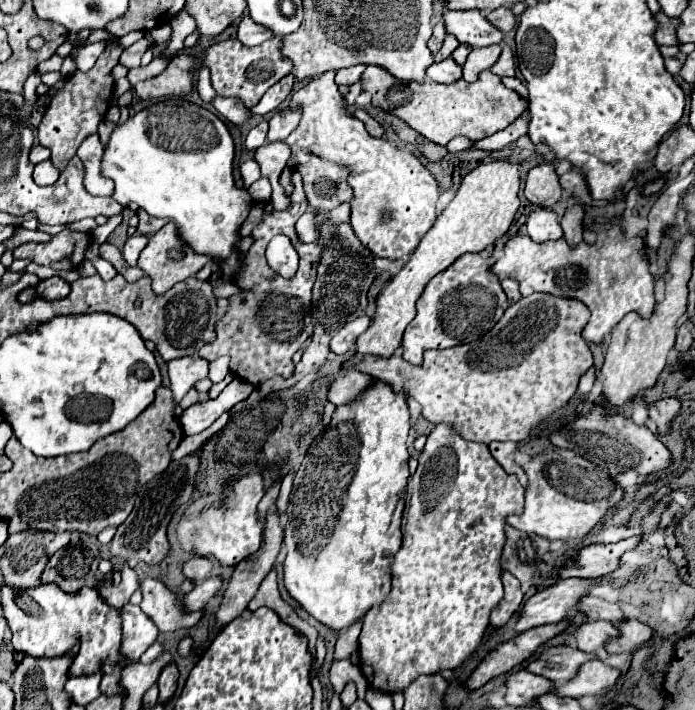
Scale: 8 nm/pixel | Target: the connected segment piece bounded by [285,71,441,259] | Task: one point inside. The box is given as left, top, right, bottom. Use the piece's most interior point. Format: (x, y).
(395, 204)

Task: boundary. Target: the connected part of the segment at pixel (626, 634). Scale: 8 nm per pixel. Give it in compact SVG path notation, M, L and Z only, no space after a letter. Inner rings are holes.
M629 619L627 623L619 625L619 629L621 629L621 637L611 641L609 647L605 647L611 655L633 653L633 651L641 649L647 641L653 639L653 631L645 623L635 621L635 619Z

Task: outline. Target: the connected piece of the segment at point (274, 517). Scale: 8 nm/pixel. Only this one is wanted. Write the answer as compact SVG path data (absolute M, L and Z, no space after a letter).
M273 485L267 495L261 499L259 503L259 521L263 523L263 541L261 541L261 547L251 553L249 559L243 559L237 567L235 567L235 573L233 573L233 579L231 583L227 585L225 593L223 593L223 603L221 607L217 609L217 627L221 625L227 625L229 621L233 621L235 617L239 617L239 613L243 613L249 605L249 601L253 599L253 595L257 593L261 581L267 577L267 573L273 569L275 565L275 559L279 555L279 549L281 549L281 543L283 543L283 527L281 527L281 517L275 509L275 499L279 495L279 485Z

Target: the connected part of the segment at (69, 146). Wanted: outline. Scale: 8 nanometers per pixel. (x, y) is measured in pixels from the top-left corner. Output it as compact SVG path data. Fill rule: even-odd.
M113 41L113 45L105 49L105 53L97 59L91 71L87 73L75 71L67 79L59 95L51 99L51 105L45 111L39 125L39 143L51 149L51 161L59 171L63 171L67 167L67 161L71 161L71 157L77 155L81 141L85 141L89 135L95 135L99 123L105 119L105 113L111 107L111 97L113 97L113 79L109 77L109 73L119 63L121 51L123 49L117 47Z

